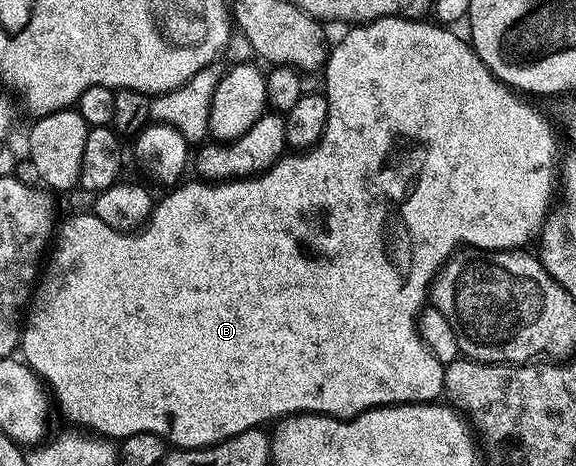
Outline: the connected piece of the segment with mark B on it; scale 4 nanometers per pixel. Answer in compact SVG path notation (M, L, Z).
M385 17L385 18L384 18L384 19L376 19L376 20L375 20L375 21L371 21L371 22L370 22L370 24L369 24L369 25L356 25L356 26L353 26L353 27L350 27L350 28L347 28L347 29L346 29L346 30L345 30L345 31L346 31L346 32L347 32L347 33L346 33L346 34L344 34L344 35L343 35L343 37L342 37L342 38L340 38L340 39L339 39L339 41L338 41L338 42L336 42L336 43L335 43L335 45L334 45L334 42L333 42L333 45L332 45L332 48L331 48L331 49L330 49L330 50L329 50L329 53L328 53L328 56L327 56L327 59L326 59L326 63L325 63L325 66L324 66L324 74L325 74L325 73L326 73L326 86L324 86L324 92L325 92L325 95L326 95L326 102L327 102L327 103L328 103L328 119L327 119L327 120L326 120L326 126L325 126L325 127L324 127L324 131L323 131L323 132L322 132L322 138L321 138L321 139L320 139L320 140L319 140L319 141L317 141L317 142L316 142L316 143L315 143L315 144L314 144L314 145L311 145L311 146L310 146L310 148L309 148L309 149L307 149L307 150L305 150L305 151L298 151L298 152L295 152L295 153L294 153L294 154L293 154L293 155L294 155L294 156L295 156L295 157L290 157L290 156L291 156L291 155L284 155L284 156L282 156L282 158L281 158L281 159L280 159L280 160L278 160L278 162L276 162L276 163L275 163L275 164L274 164L274 165L273 165L273 167L271 167L271 169L267 169L267 170L266 170L266 172L265 172L265 173L260 173L260 174L258 174L258 176L256 176L256 177L248 177L248 178L245 178L245 179L239 179L239 180L236 180L236 181L224 181L224 182L221 182L221 183L203 183L203 182L202 182L202 181L201 181L201 180L198 180L198 179L194 179L194 182L192 182L192 183L191 183L191 185L186 185L186 184L187 184L187 183L182 183L182 184L179 184L179 185L178 185L178 186L177 186L177 187L174 187L174 188L171 188L171 189L170 189L170 190L169 190L169 192L167 192L167 193L170 193L170 194L168 194L168 195L167 195L167 197L166 197L166 198L164 198L164 199L163 199L163 201L162 201L162 198L161 198L161 200L159 200L159 201L158 201L158 202L157 202L157 204L155 204L155 207L154 207L154 211L153 211L153 213L151 213L151 215L150 215L150 219L149 219L149 221L147 221L147 222L146 222L146 224L145 224L145 226L144 226L144 228L143 228L143 229L142 229L142 230L141 230L141 231L135 231L135 232L132 232L132 233L121 233L121 232L120 232L120 231L116 231L116 230L115 230L115 229L113 229L113 228L112 228L112 227L108 227L108 223L104 223L104 222L103 222L103 221L101 221L101 219L100 219L100 218L99 218L99 217L95 217L95 216L94 216L94 214L93 214L93 212L90 212L90 211L86 211L86 213L78 213L78 214L76 214L76 215L75 215L75 217L70 217L70 218L68 218L68 219L67 219L67 221L66 221L66 222L64 222L64 223L63 223L63 225L62 225L62 222L61 222L61 224L59 224L59 225L58 225L58 226L57 226L57 229L56 229L56 240L55 240L55 241L54 241L54 242L53 242L53 245L52 245L52 248L51 248L51 249L50 249L50 250L49 250L49 253L48 253L48 260L47 260L47 261L46 261L46 262L45 262L45 265L44 265L44 275L42 275L42 276L39 276L39 278L38 278L38 280L37 280L37 282L36 282L36 288L35 288L35 290L34 290L34 292L33 292L33 294L32 294L32 296L31 296L31 298L30 298L30 304L29 304L29 306L28 306L28 312L27 312L27 313L26 313L26 314L25 314L25 317L24 317L24 328L23 328L23 331L22 331L22 339L21 339L21 342L20 342L20 357L21 357L21 360L23 360L23 361L25 361L25 362L26 362L26 364L27 364L27 365L29 365L29 366L30 366L30 368L31 368L31 369L33 369L33 370L34 370L34 372L35 372L35 373L37 373L37 374L38 374L38 376L39 376L39 377L41 377L41 378L43 378L43 379L44 379L44 381L45 381L45 384L46 384L46 385L47 385L47 386L48 386L48 389L49 389L49 392L50 392L50 393L51 393L51 394L52 394L52 397L53 397L53 400L54 400L54 401L55 401L55 402L56 402L56 405L57 405L57 408L58 408L58 405L59 405L59 407L60 407L60 408L62 408L62 409L63 409L63 411L64 411L64 412L66 412L66 413L67 413L67 415L68 415L68 416L70 416L70 417L71 417L71 419L72 419L72 420L74 420L74 421L75 421L75 423L76 423L76 424L78 424L78 425L75 425L75 426L78 426L78 427L85 427L85 428L86 428L86 429L87 429L87 430L90 430L90 431L93 431L93 432L94 432L94 433L95 433L95 434L98 434L98 435L101 435L101 436L103 436L103 437L105 437L105 438L107 438L107 439L121 439L121 438L123 438L123 437L127 437L127 436L128 436L128 435L140 435L140 434L141 434L141 433L155 433L155 434L156 434L156 435L160 435L160 436L161 436L161 437L163 437L163 439L164 439L164 440L165 440L165 441L166 441L166 442L168 442L168 443L169 443L169 444L170 444L170 445L171 445L171 446L173 446L173 448L176 448L176 449L199 449L199 448L200 448L200 447L208 447L208 446L209 446L209 445L215 445L215 444L216 444L216 443L220 443L220 442L221 442L221 441L223 441L223 440L224 440L224 439L228 439L228 438L229 438L229 437L231 437L231 436L232 436L232 435L240 435L240 431L248 431L248 430L249 430L249 429L256 429L256 428L259 428L259 427L262 427L262 426L265 426L265 425L266 425L266 424L267 424L267 423L266 423L266 422L265 422L265 421L270 421L270 422L269 422L269 423L274 423L274 422L277 422L277 421L278 421L278 420L279 420L279 419L281 419L281 418L284 418L284 417L289 417L289 416L291 416L291 415L293 415L293 414L296 414L296 413L323 413L323 415L325 415L325 416L326 416L326 417L341 417L341 418L343 418L343 419L349 419L349 418L351 418L351 417L356 417L356 416L358 416L358 414L360 414L360 413L366 413L366 412L368 412L368 411L369 411L369 410L370 410L370 409L380 409L380 408L382 408L382 406L384 406L384 405L413 405L413 404L415 404L415 403L434 403L434 402L437 402L437 401L438 401L438 400L439 400L439 398L441 398L441 397L442 397L442 396L443 396L443 392L442 392L442 388L443 388L443 387L444 387L444 371L445 371L445 370L446 370L446 366L444 366L444 365L441 365L441 363L439 363L439 361L437 361L437 359L436 359L436 358L434 358L434 356L433 356L433 355L432 355L432 351L428 351L428 347L427 347L427 346L426 346L426 344L425 344L425 343L423 343L423 342L422 342L422 340L421 340L421 339L420 339L420 338L419 338L419 336L418 336L418 330L417 330L417 328L416 328L416 320L417 320L417 319L418 319L418 317L419 317L419 315L420 315L420 314L421 314L421 312L422 312L422 310L423 310L423 308L424 308L424 306L425 306L425 305L426 305L426 304L427 304L427 301L428 301L428 288L429 288L429 287L430 287L430 285L431 285L431 283L432 283L432 280L433 280L433 278L434 278L434 276L435 276L435 274L436 274L436 273L437 273L437 271L438 271L438 269L440 269L440 268L441 268L441 267L442 267L442 266L443 266L443 265L444 265L444 264L445 264L445 263L446 263L446 262L447 262L447 261L448 261L448 260L449 260L449 257L450 257L450 254L451 254L451 253L452 253L452 252L453 252L453 251L454 251L454 250L457 250L457 249L458 249L458 248L459 248L459 247L469 247L469 248L471 248L471 249L508 249L508 250L512 250L512 249L522 249L522 248L523 248L523 247L526 247L526 246L529 246L529 245L526 245L526 244L528 244L528 243L529 243L529 241L530 241L530 240L532 240L532 239L533 239L533 237L534 237L534 240L535 240L535 238L537 238L537 237L538 237L538 236L539 236L539 233L540 233L540 230L541 230L541 228L542 228L542 226L543 226L543 224L544 224L544 222L545 222L545 219L546 219L546 215L547 215L547 212L548 212L548 210L549 210L549 209L550 209L550 208L551 208L551 205L552 205L552 197L551 197L551 201L550 201L550 191L551 191L551 189L552 189L552 177L553 177L553 175L554 175L554 178L555 178L555 175L556 175L556 169L555 169L555 165L556 165L556 157L555 157L555 161L554 161L554 133L553 133L553 131L552 131L552 130L550 130L550 125L549 125L549 123L548 123L548 122L546 122L546 121L545 121L545 119L544 119L544 118L542 118L542 117L541 117L541 115L540 115L540 114L538 114L538 113L537 113L537 111L536 111L536 110L534 110L534 109L533 109L533 107L532 107L532 106L530 106L530 105L529 105L529 103L528 103L528 102L526 102L526 101L521 101L521 99L522 99L522 100L526 100L526 99L523 99L523 98L522 98L522 97L521 97L521 96L519 96L519 94L518 94L518 93L517 93L517 92L515 92L515 90L513 90L513 89L511 89L511 88L510 88L510 86L508 86L508 85L506 85L506 84L505 84L505 83L503 83L503 82L502 82L502 81L500 81L500 80L498 80L498 78L497 78L497 77L494 77L494 76L493 76L493 75L492 75L492 74L491 74L491 73L490 73L490 69L489 69L489 67L488 67L488 66L487 66L487 65L486 65L486 64L484 64L484 63L483 63L483 62L482 62L482 61L481 61L481 59L479 59L479 58L478 58L478 56L476 56L476 55L475 55L475 53L474 53L474 47L473 47L473 45L471 45L471 44L470 44L470 42L469 42L469 40L466 40L466 39L463 39L463 38L462 38L462 41L461 41L461 39L460 39L460 38L458 38L458 37L457 37L457 35L456 35L456 34L454 34L454 33L453 33L453 31L452 31L452 30L450 30L450 29L453 29L453 28L450 28L450 27L443 27L443 26L442 26L442 25L441 25L441 24L438 24L438 23L433 23L433 24L434 24L434 25L429 25L429 23L428 23L428 22L429 22L429 20L426 20L426 19L423 19L423 20L421 20L421 21L412 21L412 20L409 20L409 19L407 19L407 18L404 18L404 17Z

